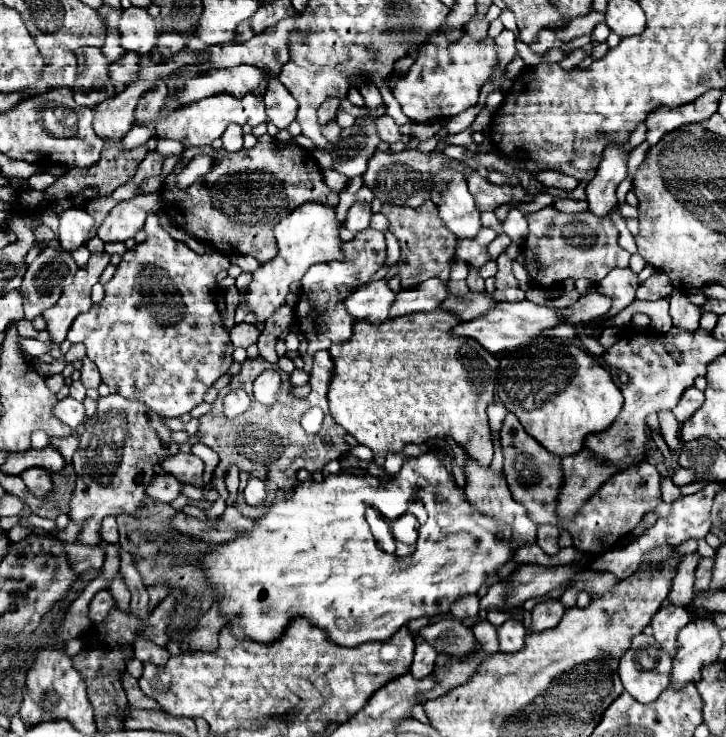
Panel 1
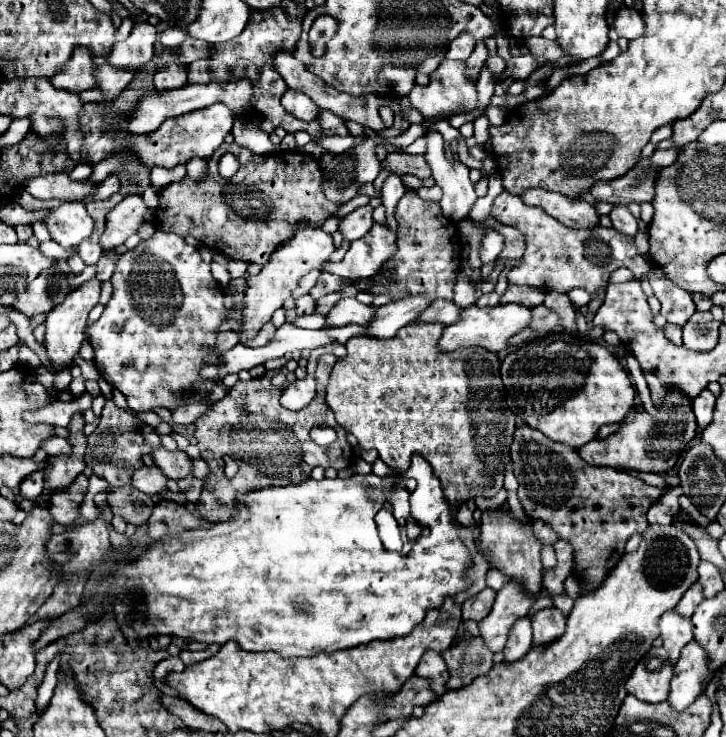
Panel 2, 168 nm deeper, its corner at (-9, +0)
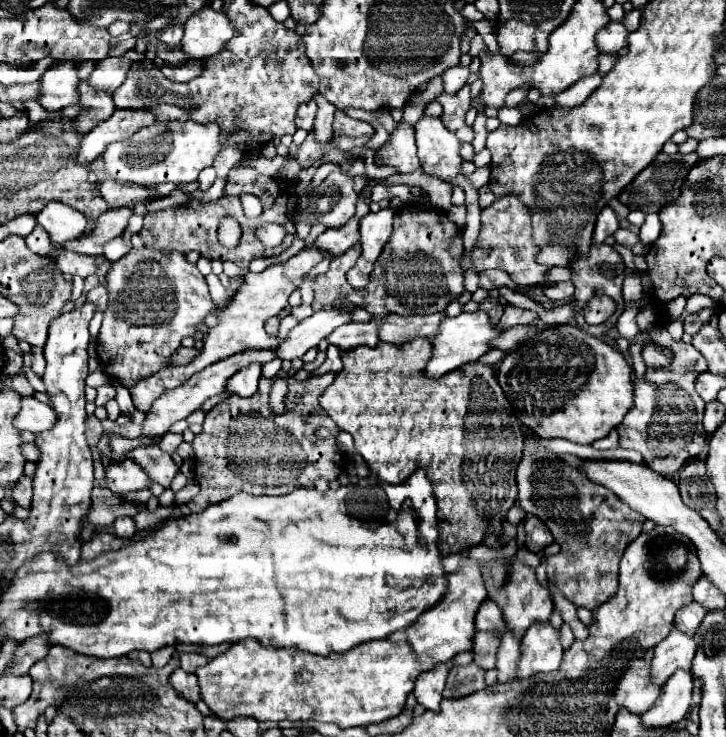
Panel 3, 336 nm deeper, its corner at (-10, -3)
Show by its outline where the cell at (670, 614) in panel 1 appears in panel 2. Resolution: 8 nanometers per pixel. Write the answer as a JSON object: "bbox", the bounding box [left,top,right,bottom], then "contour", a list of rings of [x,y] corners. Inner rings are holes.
{"bbox":[660,611,692,665],"contour":[[[674,611],[664,613],[662,619],[660,619],[660,637],[662,637],[662,647],[666,649],[668,659],[674,665],[680,657],[682,647],[692,641],[692,623],[690,623],[690,619],[682,619]]]}

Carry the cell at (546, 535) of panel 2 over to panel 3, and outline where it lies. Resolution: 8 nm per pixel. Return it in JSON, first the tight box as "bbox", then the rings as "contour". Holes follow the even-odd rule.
{"bbox":[525,514,553,552],"contour":[[[531,514],[525,518],[525,532],[527,532],[525,544],[527,544],[527,548],[533,550],[533,552],[539,552],[539,550],[543,550],[545,546],[553,544],[553,536],[551,536],[551,532],[547,530],[547,526],[545,526],[543,522],[539,522],[539,518],[535,518],[535,516],[531,516]]]}

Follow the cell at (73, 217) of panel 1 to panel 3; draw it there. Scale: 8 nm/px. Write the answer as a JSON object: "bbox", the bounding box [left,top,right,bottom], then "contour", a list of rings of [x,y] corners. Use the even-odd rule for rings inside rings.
{"bbox":[35,202,87,248],"contour":[[[61,202],[47,204],[35,218],[37,224],[45,228],[51,242],[59,248],[63,248],[63,244],[69,240],[81,238],[87,226],[87,218],[79,210]]]}

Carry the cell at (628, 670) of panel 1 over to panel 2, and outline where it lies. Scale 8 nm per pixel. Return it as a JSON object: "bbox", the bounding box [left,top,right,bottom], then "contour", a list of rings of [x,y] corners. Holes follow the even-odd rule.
{"bbox":[626,647,672,703],"contour":[[[652,647],[634,667],[626,681],[626,691],[644,703],[660,703],[668,697],[672,673],[666,651],[662,647]]]}

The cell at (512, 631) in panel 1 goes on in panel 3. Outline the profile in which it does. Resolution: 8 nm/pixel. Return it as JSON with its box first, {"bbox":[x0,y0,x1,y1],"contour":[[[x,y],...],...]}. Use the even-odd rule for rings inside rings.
{"bbox":[497,632,521,682],"contour":[[[513,632],[503,634],[503,642],[497,652],[499,682],[509,682],[517,676],[517,664],[521,660],[521,640]]]}

